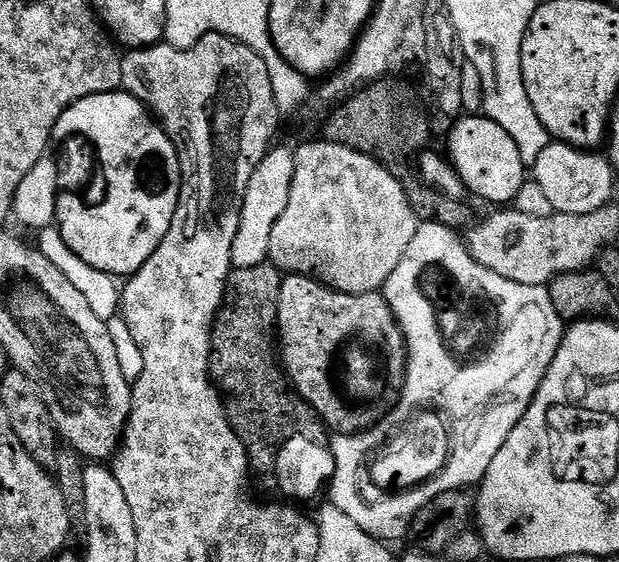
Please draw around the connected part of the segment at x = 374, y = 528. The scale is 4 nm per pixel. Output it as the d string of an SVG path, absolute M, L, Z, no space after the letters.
M482 429L478 441L471 449L453 448L449 452L449 457L443 470L436 475L435 481L429 481L421 486L413 487L403 493L393 494L391 497L384 497L381 503L363 503L360 500L360 491L356 488L356 474L360 471L360 462L364 459L364 438L363 434L343 436L342 443L348 448L335 448L336 468L330 482L332 489L331 506L342 509L350 521L354 521L364 530L367 535L372 535L375 539L389 541L388 539L400 539L409 534L412 526L412 519L426 505L438 497L441 493L450 492L454 489L453 485L460 489L468 489L477 486L484 479L486 470L489 469L491 461L497 457L502 449L504 433L496 433L494 429Z

